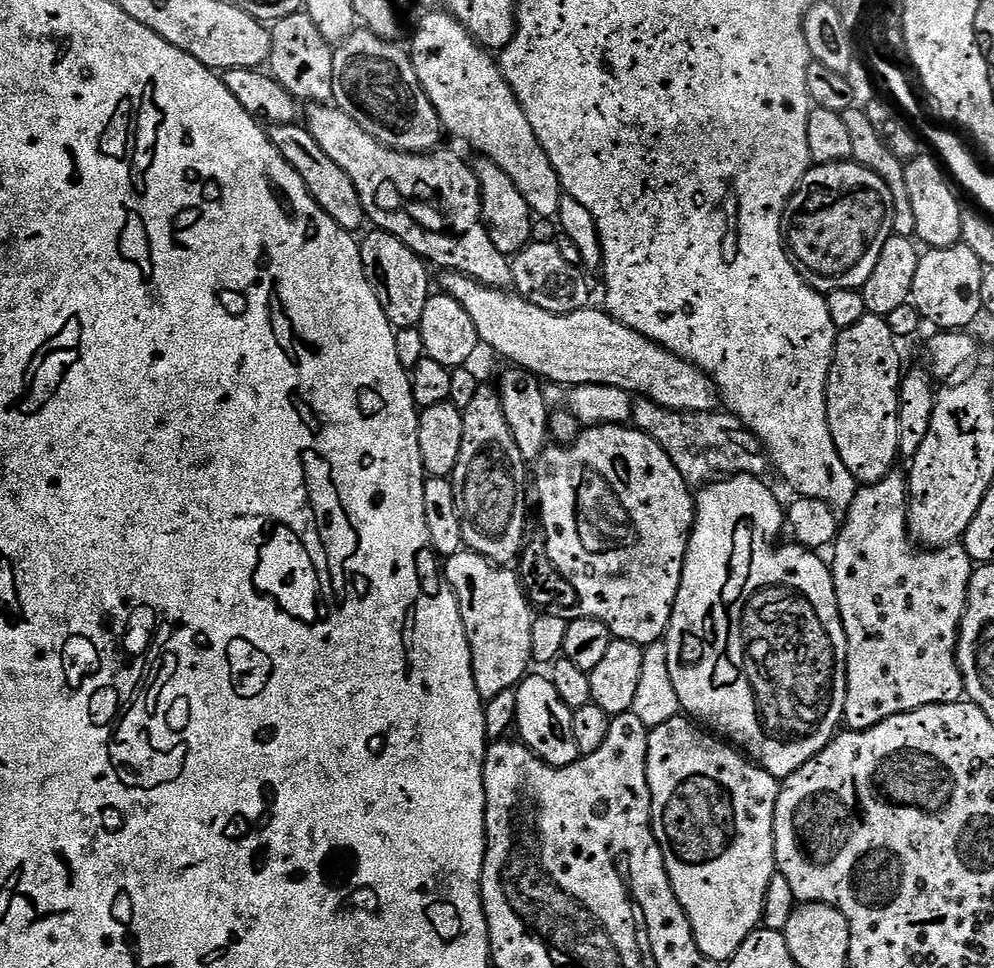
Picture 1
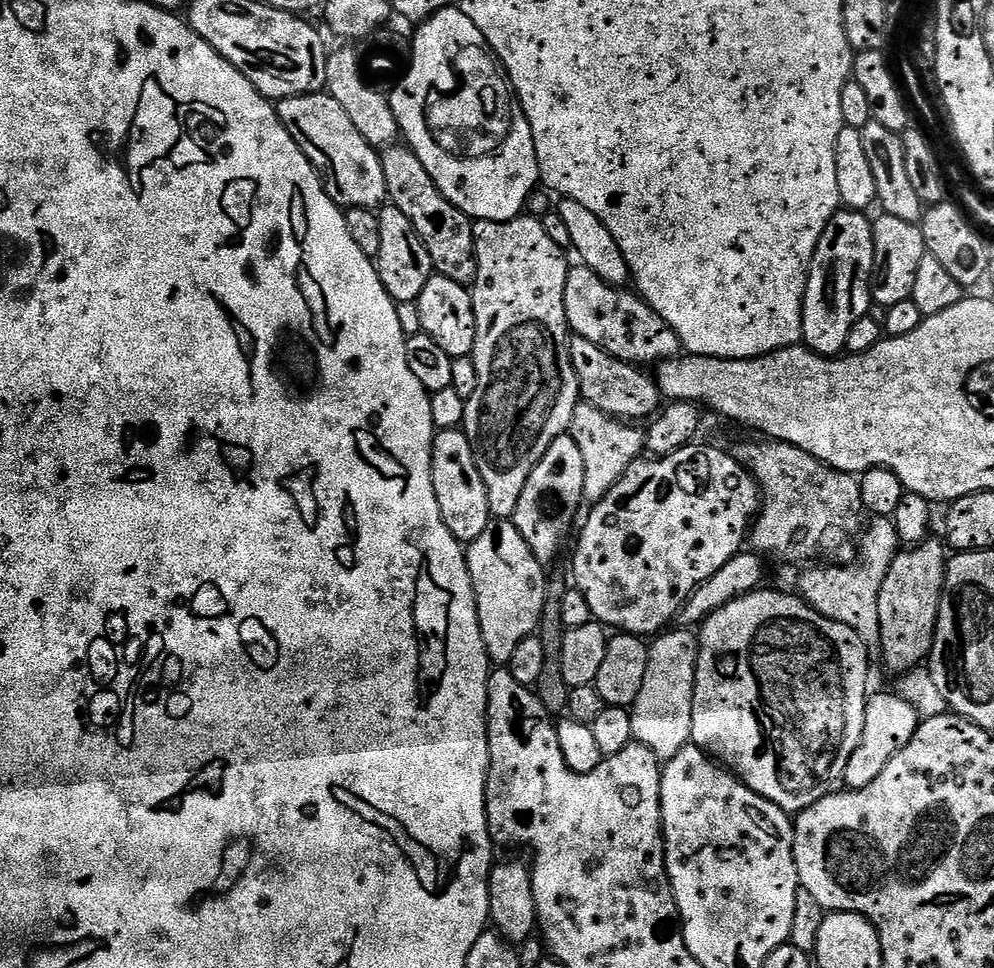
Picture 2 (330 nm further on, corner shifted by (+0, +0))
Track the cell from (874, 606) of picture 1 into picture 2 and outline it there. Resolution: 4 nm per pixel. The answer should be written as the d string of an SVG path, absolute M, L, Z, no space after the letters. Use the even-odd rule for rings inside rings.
M880 692L877 696L875 693L868 697L862 738L854 754L850 754L850 762L846 762L843 782L845 789L870 786L870 782L874 782L874 778L878 778L878 774L886 770L890 758L894 758L898 750L908 745L910 738L914 738L917 728L920 727L922 717L916 713L914 706L910 706L910 702L906 702L900 695L889 692Z

